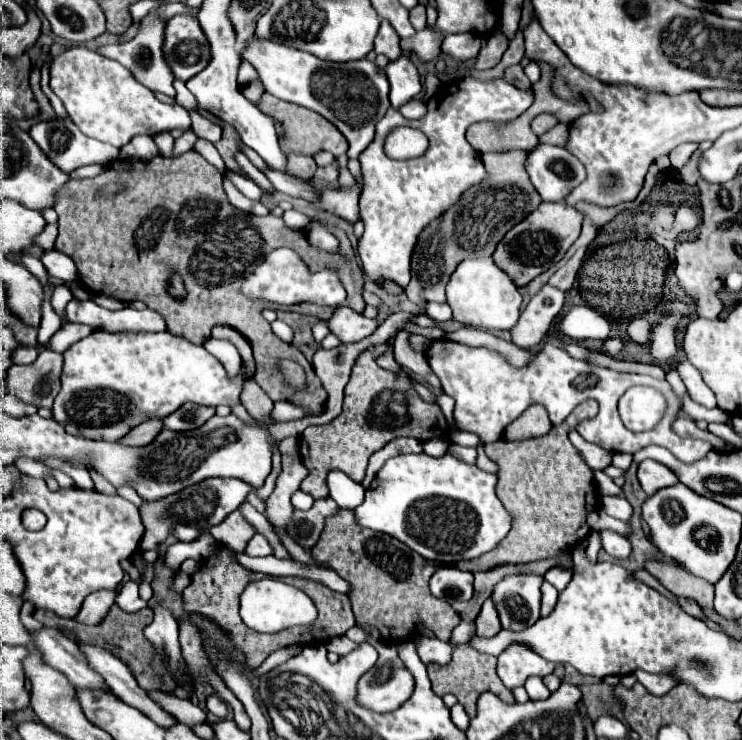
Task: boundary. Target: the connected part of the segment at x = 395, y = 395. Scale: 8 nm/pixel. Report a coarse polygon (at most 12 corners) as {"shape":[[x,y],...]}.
{"shape":[[366,348],[330,424],[308,426],[306,494],[326,474],[362,482],[368,458],[396,436],[448,434],[408,372]]}

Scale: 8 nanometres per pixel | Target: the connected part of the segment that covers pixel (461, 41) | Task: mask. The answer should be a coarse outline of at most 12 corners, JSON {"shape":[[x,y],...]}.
{"shape":[[448,34],[442,52],[456,60],[476,58],[478,34]]}

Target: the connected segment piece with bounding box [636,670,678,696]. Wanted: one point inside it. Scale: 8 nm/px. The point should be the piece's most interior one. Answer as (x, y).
(657, 684)

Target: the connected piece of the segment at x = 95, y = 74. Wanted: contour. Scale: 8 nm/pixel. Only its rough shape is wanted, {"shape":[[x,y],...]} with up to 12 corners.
{"shape":[[84,46],[50,86],[86,136],[122,148],[191,127],[128,68]]}

